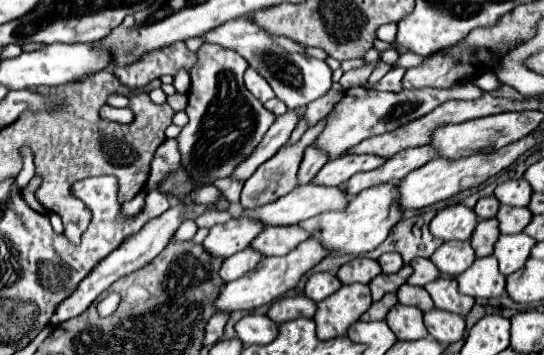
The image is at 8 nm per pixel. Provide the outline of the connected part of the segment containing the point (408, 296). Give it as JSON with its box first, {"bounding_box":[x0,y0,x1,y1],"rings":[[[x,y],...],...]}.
{"bounding_box":[398,284,434,312],"rings":[[[410,284],[400,286],[400,290],[398,290],[398,302],[404,304],[404,306],[414,306],[414,308],[418,308],[422,312],[428,312],[428,310],[434,308],[434,302],[432,302],[430,294],[424,288],[410,286]]]}

